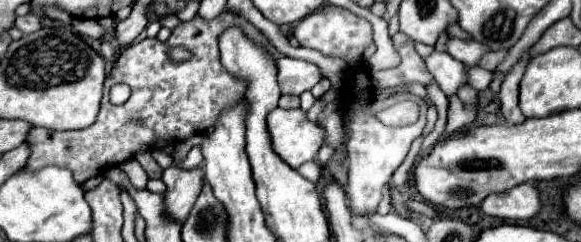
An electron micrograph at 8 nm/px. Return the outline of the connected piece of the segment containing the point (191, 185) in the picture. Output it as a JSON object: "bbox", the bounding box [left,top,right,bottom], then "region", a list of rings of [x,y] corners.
{"bbox":[164,167,204,223],"region":[[[168,167],[164,171],[164,183],[166,183],[166,213],[174,217],[180,223],[186,223],[190,209],[194,201],[198,199],[198,193],[202,189],[204,173],[200,167],[196,169],[178,169]]]}

